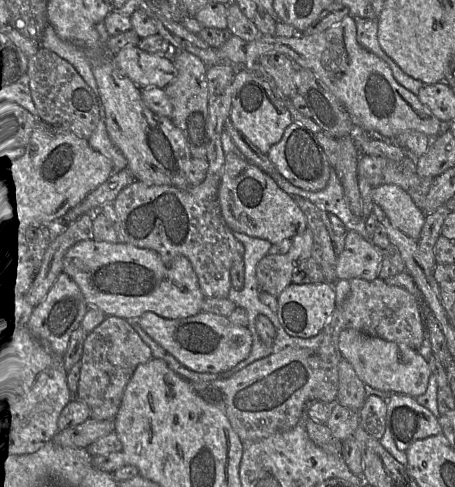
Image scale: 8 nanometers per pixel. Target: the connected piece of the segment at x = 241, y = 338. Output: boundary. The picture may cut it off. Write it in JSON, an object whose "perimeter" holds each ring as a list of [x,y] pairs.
{"perimeter":[[[146,312],[137,321],[180,364],[199,373],[228,371],[245,360],[252,349],[252,335],[247,327],[234,325],[227,317],[209,312],[180,319],[165,319],[153,312]]]}

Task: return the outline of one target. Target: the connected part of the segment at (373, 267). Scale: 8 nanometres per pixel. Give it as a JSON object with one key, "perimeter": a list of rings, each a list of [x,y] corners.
{"perimeter":[[[348,231],[345,247],[336,262],[337,281],[334,285],[336,306],[341,305],[350,292],[349,281],[359,278],[373,281],[378,278],[384,251],[355,231]]]}

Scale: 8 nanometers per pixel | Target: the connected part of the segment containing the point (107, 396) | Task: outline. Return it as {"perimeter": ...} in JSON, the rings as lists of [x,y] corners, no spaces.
{"perimeter":[[[107,316],[106,319],[88,334],[80,361],[80,378],[76,398],[84,402],[91,411],[91,418],[112,420],[116,417],[124,390],[137,366],[153,358],[150,348],[141,340],[136,331],[125,319]]]}

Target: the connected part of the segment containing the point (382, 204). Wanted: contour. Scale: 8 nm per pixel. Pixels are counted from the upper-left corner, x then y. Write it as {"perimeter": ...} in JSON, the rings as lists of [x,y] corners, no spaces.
{"perimeter":[[[396,185],[373,187],[372,198],[394,228],[418,241],[426,215],[403,189]]]}

